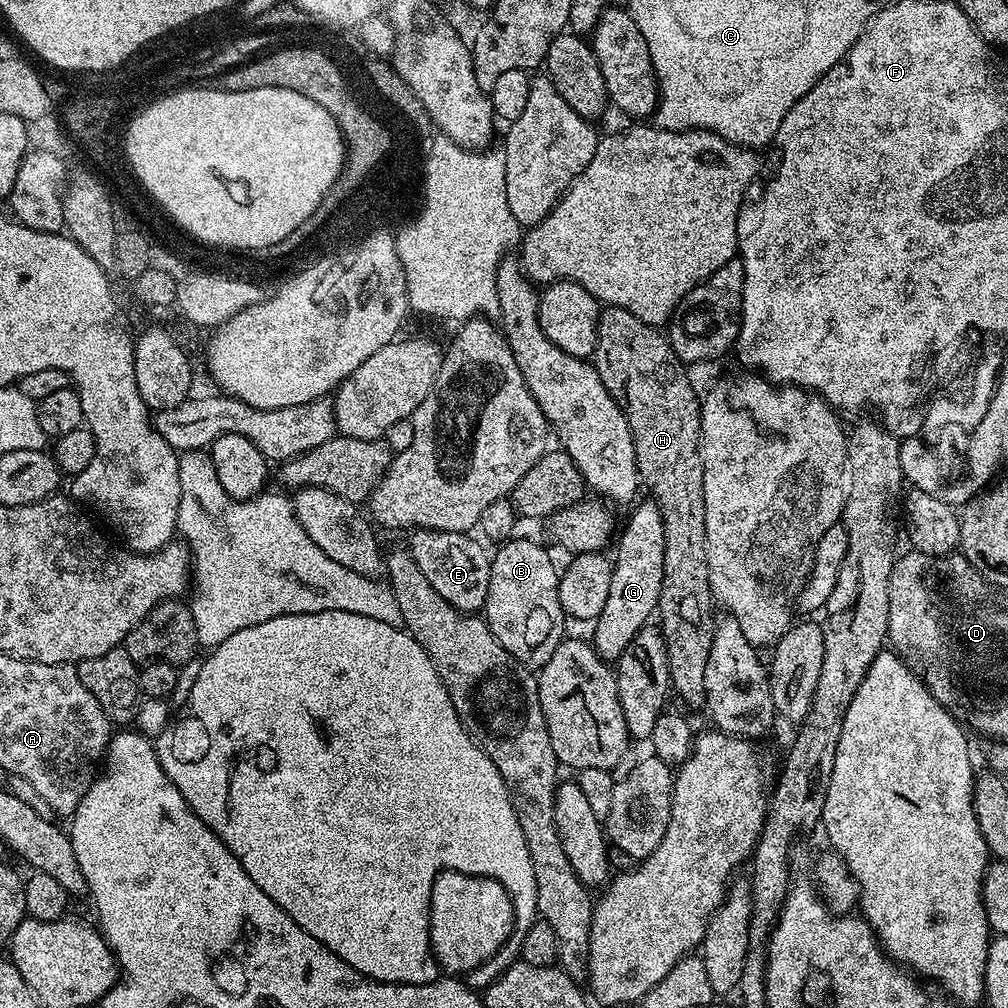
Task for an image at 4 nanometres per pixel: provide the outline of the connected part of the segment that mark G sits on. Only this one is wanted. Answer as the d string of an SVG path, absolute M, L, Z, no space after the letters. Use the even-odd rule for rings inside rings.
M654 502L640 504L632 512L624 533L620 536L620 545L612 560L610 594L606 594L606 606L597 614L594 621L590 643L600 659L616 662L630 646L640 630L653 619L659 606L659 594L656 588L662 588L664 573L664 523L660 508Z

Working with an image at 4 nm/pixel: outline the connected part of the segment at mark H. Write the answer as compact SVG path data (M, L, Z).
M611 306L605 307L600 313L600 333L596 339L594 367L596 373L602 378L608 393L616 399L617 404L624 410L624 417L628 420L628 425L632 431L636 470L640 473L641 481L650 490L698 490L698 484L704 484L704 466L700 463L700 405L702 400L699 395L696 397L696 392L692 389L692 380L688 377L689 369L676 356L676 351L672 349L669 337L665 333L663 336L660 332L663 331L657 325L642 322L642 318L634 318L634 314L630 314L630 310Z

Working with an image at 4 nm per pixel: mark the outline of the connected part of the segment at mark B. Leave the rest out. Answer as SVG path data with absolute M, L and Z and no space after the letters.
M509 539L491 557L490 586L482 612L500 645L518 663L539 670L565 639L566 613L560 605L560 572L546 549L532 540Z

